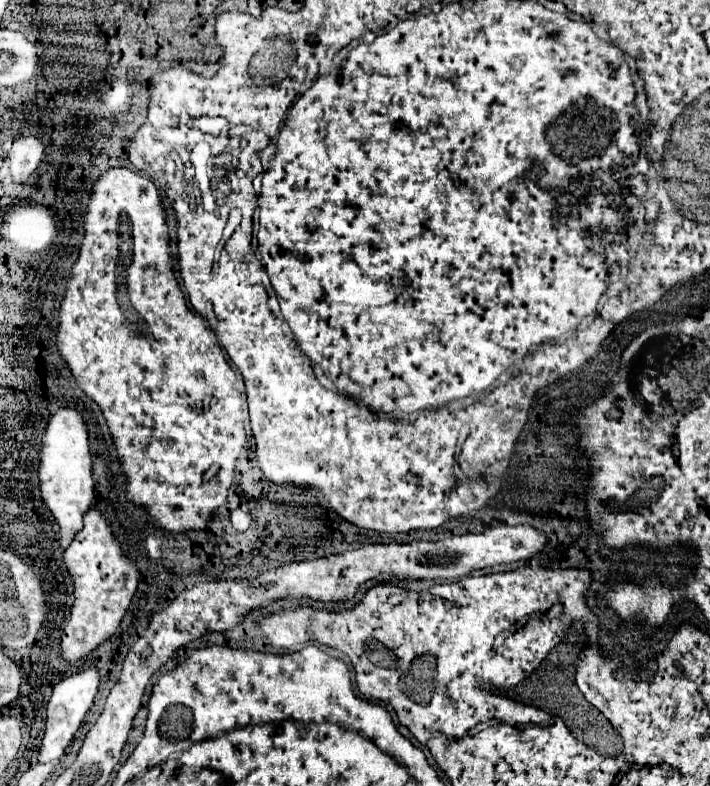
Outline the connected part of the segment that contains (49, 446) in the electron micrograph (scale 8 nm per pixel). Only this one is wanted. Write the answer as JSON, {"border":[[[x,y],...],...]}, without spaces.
{"border":[[[64,406],[48,422],[46,434],[42,438],[40,452],[40,490],[42,500],[52,510],[54,518],[62,530],[62,546],[66,548],[76,532],[82,528],[82,514],[90,508],[94,500],[94,478],[92,478],[92,454],[88,446],[88,428],[80,410]]]}

